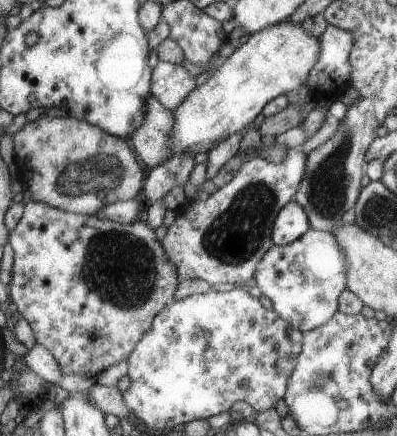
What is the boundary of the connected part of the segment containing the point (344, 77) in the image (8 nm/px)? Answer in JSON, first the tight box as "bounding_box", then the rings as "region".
{"bounding_box":[302,25,352,102],"region":[[[327,25],[324,32],[318,37],[318,59],[314,61],[312,69],[308,71],[306,80],[302,87],[308,87],[309,96],[320,102],[322,98],[332,99],[338,96],[351,86],[350,65],[348,65],[348,53],[352,47],[352,35],[348,31],[342,31],[338,27]]]}

